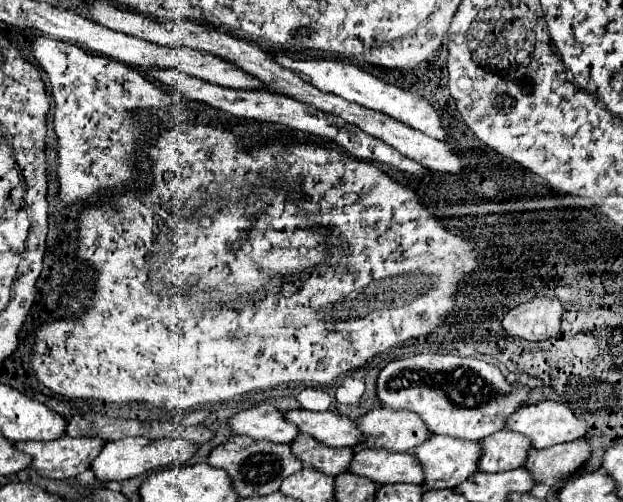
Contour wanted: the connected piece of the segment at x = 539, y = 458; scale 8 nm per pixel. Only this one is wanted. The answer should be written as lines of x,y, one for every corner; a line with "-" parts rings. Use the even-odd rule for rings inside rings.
584,439
554,445
548,449
532,449
528,451
524,469
530,471
536,483
556,485
560,479
568,479
574,471
578,471
590,457
590,445

